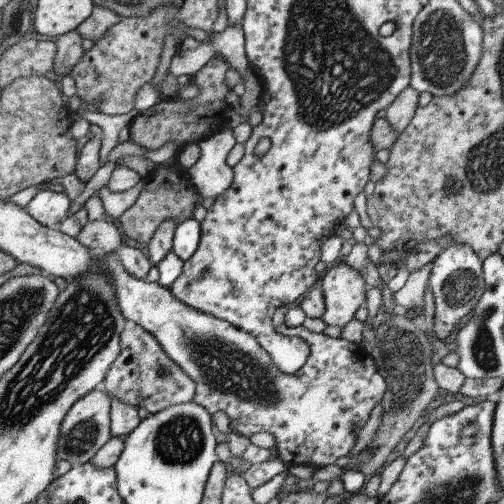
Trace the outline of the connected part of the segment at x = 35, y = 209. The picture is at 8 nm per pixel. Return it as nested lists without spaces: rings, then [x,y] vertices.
[[[42,191],[35,194],[25,205],[29,216],[41,226],[56,228],[67,217],[71,204],[65,192]]]

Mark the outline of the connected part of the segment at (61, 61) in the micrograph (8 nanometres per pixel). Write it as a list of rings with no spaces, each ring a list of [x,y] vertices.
[[[77,29],[70,30],[61,36],[53,39],[56,46],[55,58],[53,60],[53,70],[51,76],[59,79],[69,74],[71,67],[78,62],[82,55],[82,36]]]

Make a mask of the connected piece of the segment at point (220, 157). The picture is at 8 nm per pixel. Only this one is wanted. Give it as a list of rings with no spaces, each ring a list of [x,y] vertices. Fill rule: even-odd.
[[[219,127],[195,143],[199,157],[186,170],[186,176],[199,198],[214,198],[230,187],[233,178],[232,168],[225,163],[225,156],[236,143],[233,130]]]

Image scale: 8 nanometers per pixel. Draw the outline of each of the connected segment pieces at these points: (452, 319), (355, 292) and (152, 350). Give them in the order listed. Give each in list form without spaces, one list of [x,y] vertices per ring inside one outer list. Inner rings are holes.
[[[463,242],[449,244],[432,260],[428,284],[433,297],[432,329],[435,336],[444,342],[475,308],[483,292],[482,260]]]
[[[341,259],[336,266],[327,268],[321,277],[324,313],[320,319],[326,326],[341,328],[353,319],[355,310],[365,301],[367,285],[355,269]]]
[[[126,321],[118,334],[120,351],[107,369],[100,387],[111,398],[132,406],[143,408],[153,414],[162,408],[186,403],[194,395],[193,381],[163,352],[159,343],[138,324]]]

